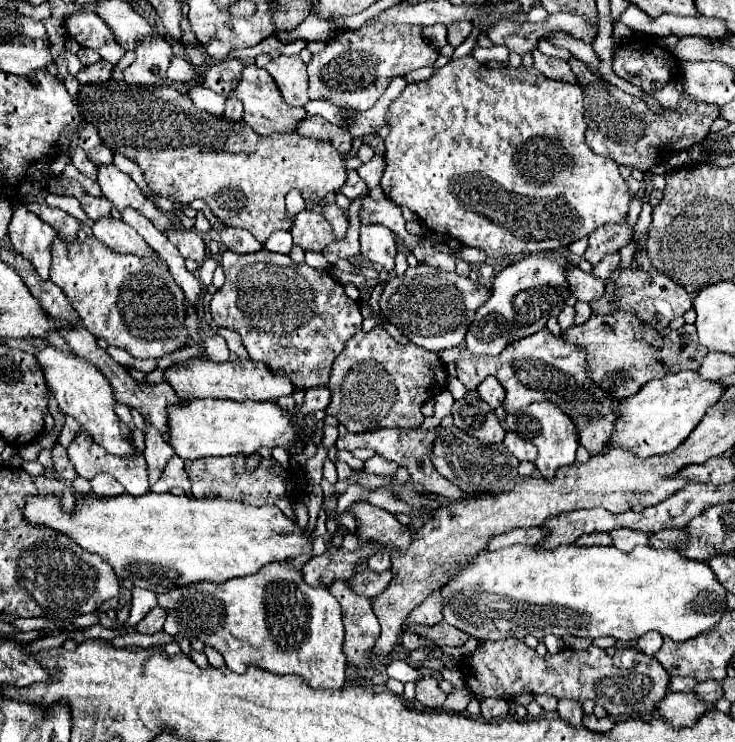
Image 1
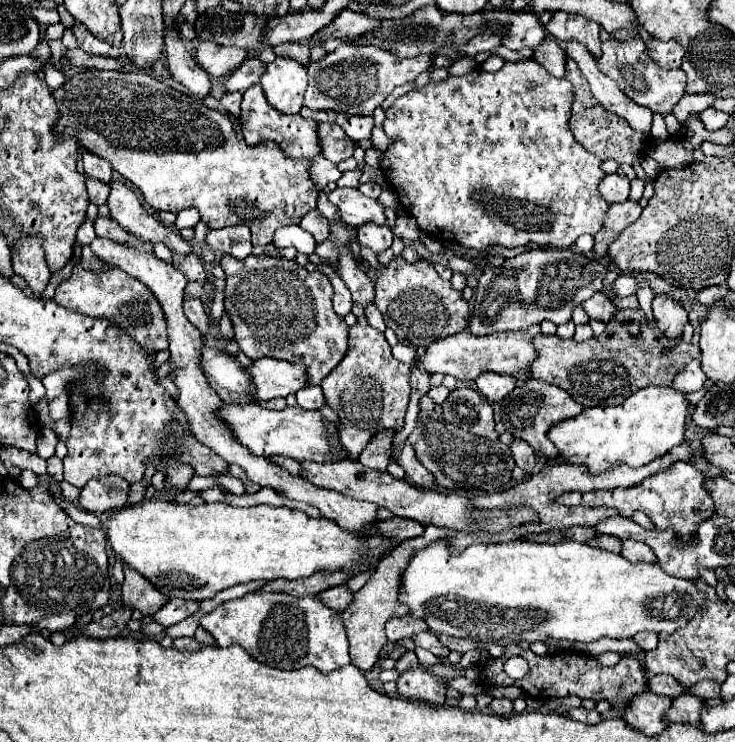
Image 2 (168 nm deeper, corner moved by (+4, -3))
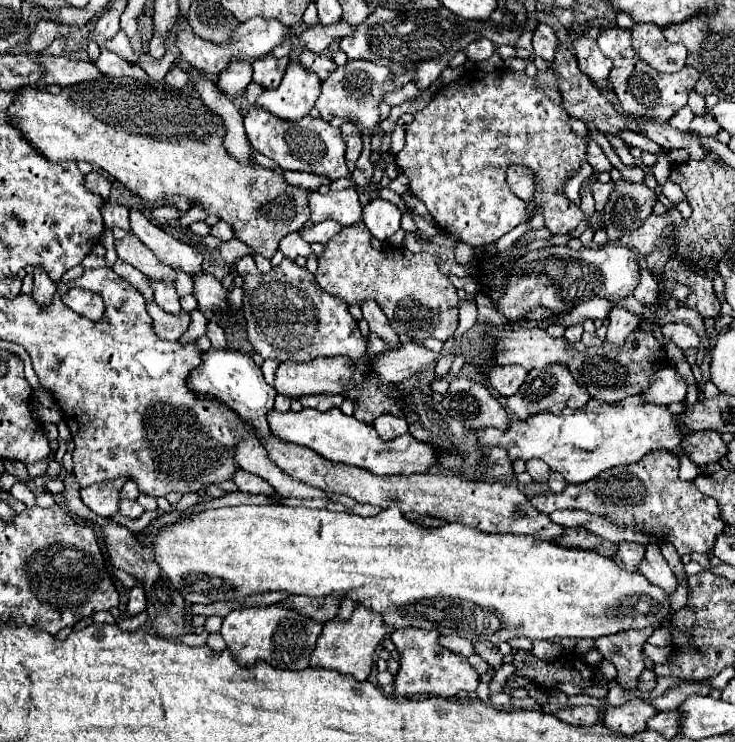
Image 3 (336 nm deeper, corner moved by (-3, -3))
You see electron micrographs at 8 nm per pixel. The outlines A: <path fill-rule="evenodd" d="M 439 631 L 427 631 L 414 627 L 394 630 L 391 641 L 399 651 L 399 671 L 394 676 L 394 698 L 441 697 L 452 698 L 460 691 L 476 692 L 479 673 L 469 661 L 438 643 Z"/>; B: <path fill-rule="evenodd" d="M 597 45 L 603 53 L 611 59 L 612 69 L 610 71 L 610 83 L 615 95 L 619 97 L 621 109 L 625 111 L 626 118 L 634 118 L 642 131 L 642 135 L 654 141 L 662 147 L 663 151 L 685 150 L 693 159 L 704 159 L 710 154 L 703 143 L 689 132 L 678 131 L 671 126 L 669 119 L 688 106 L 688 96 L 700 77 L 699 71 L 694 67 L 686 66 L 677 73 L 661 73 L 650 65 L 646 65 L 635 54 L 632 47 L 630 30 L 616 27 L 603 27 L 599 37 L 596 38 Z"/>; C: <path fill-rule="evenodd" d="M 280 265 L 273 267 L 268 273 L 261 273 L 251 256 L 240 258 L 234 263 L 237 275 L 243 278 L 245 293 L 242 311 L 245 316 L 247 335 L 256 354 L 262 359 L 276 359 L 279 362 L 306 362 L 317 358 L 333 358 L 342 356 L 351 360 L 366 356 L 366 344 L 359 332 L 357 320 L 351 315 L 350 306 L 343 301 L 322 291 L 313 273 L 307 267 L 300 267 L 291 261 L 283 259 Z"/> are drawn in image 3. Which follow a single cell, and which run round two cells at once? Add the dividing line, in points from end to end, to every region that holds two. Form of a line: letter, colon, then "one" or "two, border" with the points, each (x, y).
A: one
B: two, border (637, 121), (653, 119), (656, 122), (668, 122)
C: one

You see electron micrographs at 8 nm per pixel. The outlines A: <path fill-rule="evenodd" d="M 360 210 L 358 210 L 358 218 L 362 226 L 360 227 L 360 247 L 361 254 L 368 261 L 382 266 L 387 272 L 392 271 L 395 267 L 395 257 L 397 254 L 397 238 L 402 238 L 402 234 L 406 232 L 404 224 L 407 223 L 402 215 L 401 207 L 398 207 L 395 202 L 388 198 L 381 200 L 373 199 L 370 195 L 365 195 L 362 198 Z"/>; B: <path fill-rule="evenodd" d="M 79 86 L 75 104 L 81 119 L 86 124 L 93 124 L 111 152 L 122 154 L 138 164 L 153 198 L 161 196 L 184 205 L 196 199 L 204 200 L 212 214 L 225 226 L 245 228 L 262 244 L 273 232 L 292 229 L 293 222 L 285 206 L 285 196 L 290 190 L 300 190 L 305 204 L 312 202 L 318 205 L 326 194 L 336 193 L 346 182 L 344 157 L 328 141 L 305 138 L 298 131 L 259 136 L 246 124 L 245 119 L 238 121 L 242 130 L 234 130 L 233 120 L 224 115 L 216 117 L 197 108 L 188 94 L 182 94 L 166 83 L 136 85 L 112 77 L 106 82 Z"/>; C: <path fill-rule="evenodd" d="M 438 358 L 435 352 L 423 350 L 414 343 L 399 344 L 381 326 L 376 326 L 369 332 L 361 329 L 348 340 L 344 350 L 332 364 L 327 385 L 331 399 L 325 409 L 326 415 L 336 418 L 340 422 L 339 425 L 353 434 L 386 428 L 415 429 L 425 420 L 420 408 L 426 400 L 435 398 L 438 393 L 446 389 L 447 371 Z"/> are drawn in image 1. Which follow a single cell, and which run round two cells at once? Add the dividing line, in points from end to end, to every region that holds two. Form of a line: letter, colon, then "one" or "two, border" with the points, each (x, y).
A: two, border (362, 225), (366, 223), (382, 224), (395, 236)
B: one
C: one

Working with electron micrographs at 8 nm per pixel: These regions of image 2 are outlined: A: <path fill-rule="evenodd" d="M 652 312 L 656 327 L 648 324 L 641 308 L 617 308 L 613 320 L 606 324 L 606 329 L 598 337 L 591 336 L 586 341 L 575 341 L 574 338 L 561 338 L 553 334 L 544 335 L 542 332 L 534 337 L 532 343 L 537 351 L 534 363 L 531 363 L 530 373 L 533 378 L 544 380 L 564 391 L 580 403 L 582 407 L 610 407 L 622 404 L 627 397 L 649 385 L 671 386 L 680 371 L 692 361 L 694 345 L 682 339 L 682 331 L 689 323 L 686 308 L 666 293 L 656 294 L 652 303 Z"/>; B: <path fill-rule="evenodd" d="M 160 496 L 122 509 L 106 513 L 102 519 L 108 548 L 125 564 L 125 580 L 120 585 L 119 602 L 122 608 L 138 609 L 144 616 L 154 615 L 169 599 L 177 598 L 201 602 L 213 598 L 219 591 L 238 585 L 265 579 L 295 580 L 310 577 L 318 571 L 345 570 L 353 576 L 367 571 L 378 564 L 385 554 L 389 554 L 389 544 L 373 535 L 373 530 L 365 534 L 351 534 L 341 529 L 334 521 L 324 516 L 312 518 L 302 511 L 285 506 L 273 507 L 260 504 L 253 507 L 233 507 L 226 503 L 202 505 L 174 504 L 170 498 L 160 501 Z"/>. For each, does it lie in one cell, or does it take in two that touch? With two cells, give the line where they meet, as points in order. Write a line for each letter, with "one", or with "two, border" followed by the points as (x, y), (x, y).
A: two, border (655, 327), (670, 337), (680, 336)
B: two, border (125, 566), (127, 565), (139, 572), (157, 590), (169, 598)

